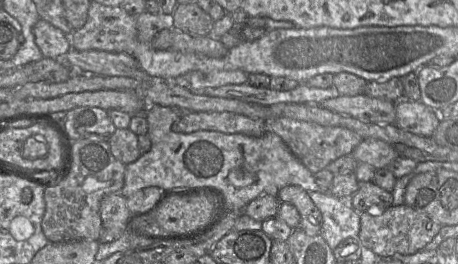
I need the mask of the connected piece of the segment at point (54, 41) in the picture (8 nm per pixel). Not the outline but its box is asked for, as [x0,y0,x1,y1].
[33,18,71,59]

